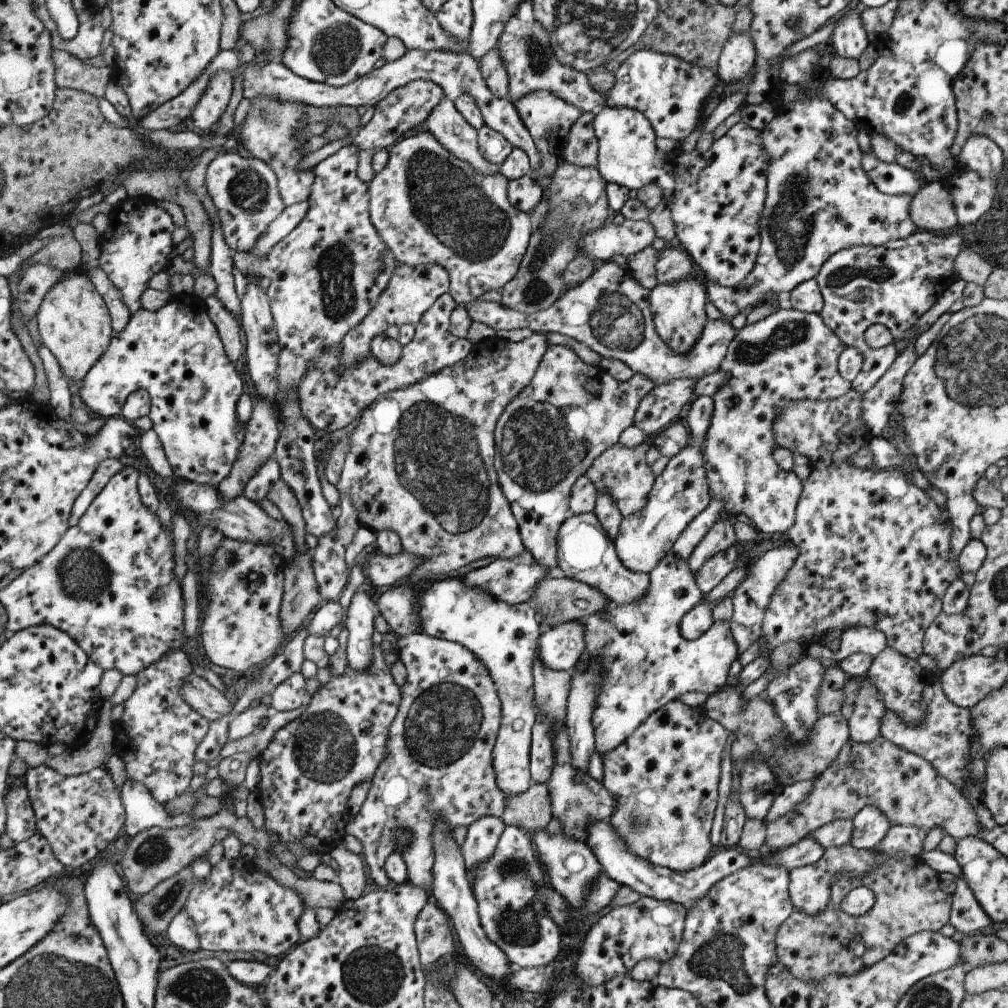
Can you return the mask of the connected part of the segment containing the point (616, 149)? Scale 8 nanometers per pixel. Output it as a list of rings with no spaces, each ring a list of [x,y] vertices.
[[[602,107],[601,109],[598,109],[597,112],[594,112],[591,126],[593,126],[593,132],[598,146],[596,170],[599,172],[601,178],[603,178],[606,183],[614,183],[618,186],[623,186],[627,190],[638,190],[643,186],[651,184],[659,186],[659,188],[663,190],[663,199],[669,202],[673,228],[675,228],[674,243],[676,243],[676,245],[690,257],[692,264],[700,273],[702,279],[713,280],[713,282],[717,282],[720,286],[727,287],[737,286],[737,284],[740,284],[741,280],[744,280],[745,276],[751,272],[751,268],[755,266],[760,246],[759,224],[757,224],[757,220],[759,220],[759,214],[761,214],[761,210],[763,210],[763,202],[765,202],[765,174],[767,174],[767,160],[769,160],[769,158],[763,154],[759,131],[753,130],[753,128],[750,128],[747,124],[743,124],[743,122],[740,121],[731,126],[731,128],[727,130],[721,138],[714,140],[709,150],[705,150],[705,152],[701,152],[701,154],[696,152],[694,149],[691,150],[691,152],[681,152],[676,160],[669,160],[669,158],[666,158],[665,154],[657,152],[657,148],[655,148],[653,144],[655,138],[653,130],[651,129],[649,122],[643,117],[643,114],[637,110],[624,107]]]

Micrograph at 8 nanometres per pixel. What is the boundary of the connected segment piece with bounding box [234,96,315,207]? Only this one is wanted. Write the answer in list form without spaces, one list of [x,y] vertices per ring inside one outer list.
[[[257,96],[249,100],[249,110],[243,121],[235,128],[234,136],[244,150],[261,162],[269,162],[269,168],[277,178],[278,192],[285,207],[307,200],[315,180],[313,167],[296,169],[299,161],[305,156],[301,153],[304,142],[296,140],[299,129],[305,127],[304,113],[307,104],[301,102],[279,102],[271,96]]]

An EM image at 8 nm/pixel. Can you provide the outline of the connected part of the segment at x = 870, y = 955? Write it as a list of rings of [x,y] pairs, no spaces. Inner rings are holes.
[[[891,856],[885,858],[873,872],[867,872],[857,878],[833,878],[829,904],[823,912],[815,916],[807,916],[801,912],[791,912],[789,917],[777,928],[775,932],[775,954],[777,959],[797,980],[809,982],[809,980],[825,980],[831,974],[843,974],[843,976],[855,975],[881,958],[885,958],[889,952],[905,941],[906,937],[919,932],[938,932],[948,923],[951,912],[951,895],[940,890],[937,880],[938,874],[929,866],[926,866],[919,857]],[[865,886],[875,896],[873,906],[863,916],[848,916],[839,909],[839,903],[846,894],[855,887]]]

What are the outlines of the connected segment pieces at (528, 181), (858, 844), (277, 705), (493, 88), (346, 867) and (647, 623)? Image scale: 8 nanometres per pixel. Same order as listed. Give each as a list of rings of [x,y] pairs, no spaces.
[[[528,175],[507,182],[507,200],[521,212],[531,212],[544,197],[544,190]]]
[[[865,806],[851,818],[849,845],[855,849],[868,850],[887,834],[890,823],[885,814],[873,806]]]
[[[300,673],[287,676],[283,682],[279,682],[273,692],[267,698],[267,706],[270,712],[291,711],[299,708],[305,702],[305,679]]]
[[[497,48],[485,52],[477,62],[488,92],[495,98],[509,101],[508,77]]]
[[[340,843],[330,853],[336,870],[336,884],[341,888],[344,899],[357,899],[365,888],[365,872],[359,856],[347,851]]]
[[[710,500],[707,507],[693,518],[692,522],[679,534],[671,549],[661,561],[648,573],[649,588],[641,598],[627,606],[609,604],[609,610],[603,614],[593,614],[581,621],[585,648],[574,666],[579,664],[601,664],[601,682],[599,694],[595,698],[595,708],[591,712],[591,726],[593,726],[594,750],[603,757],[609,750],[619,746],[649,714],[659,710],[671,700],[679,699],[685,692],[703,692],[705,695],[714,694],[728,684],[728,669],[737,660],[736,647],[730,636],[729,621],[717,620],[699,638],[689,641],[679,634],[679,620],[683,618],[693,606],[697,605],[702,593],[695,585],[693,574],[689,572],[687,560],[701,538],[719,521],[724,511],[723,500]]]

